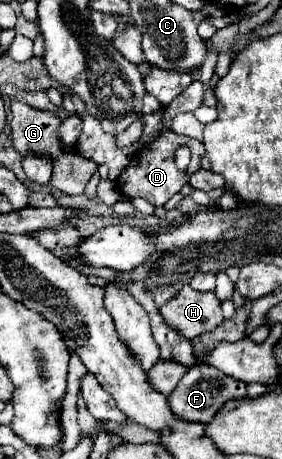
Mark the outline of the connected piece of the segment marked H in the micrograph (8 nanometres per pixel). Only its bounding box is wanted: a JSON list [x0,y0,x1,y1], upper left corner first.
[160,286,224,340]

